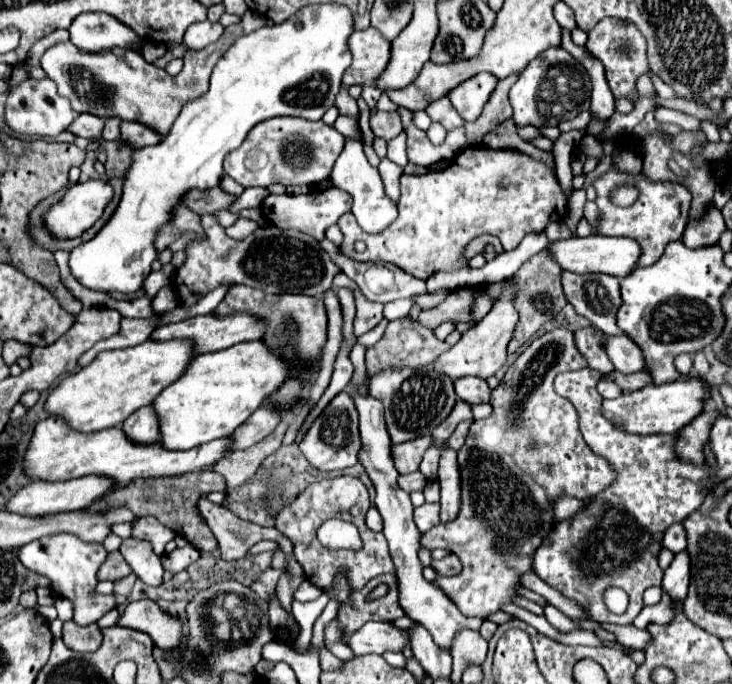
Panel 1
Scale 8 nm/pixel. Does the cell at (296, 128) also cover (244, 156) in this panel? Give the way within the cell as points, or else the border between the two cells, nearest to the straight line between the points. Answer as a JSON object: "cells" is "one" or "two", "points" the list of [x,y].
{"cells":"one","points":[[268,146]]}

